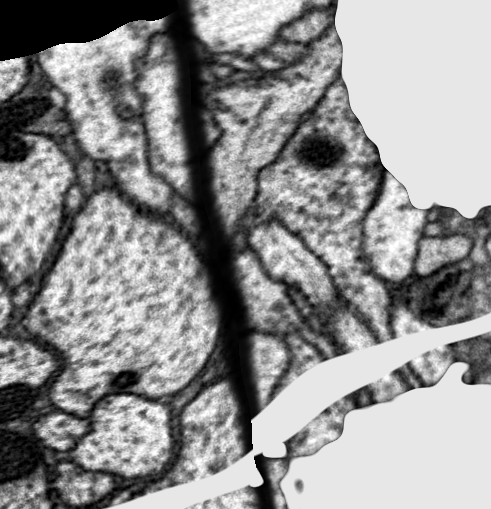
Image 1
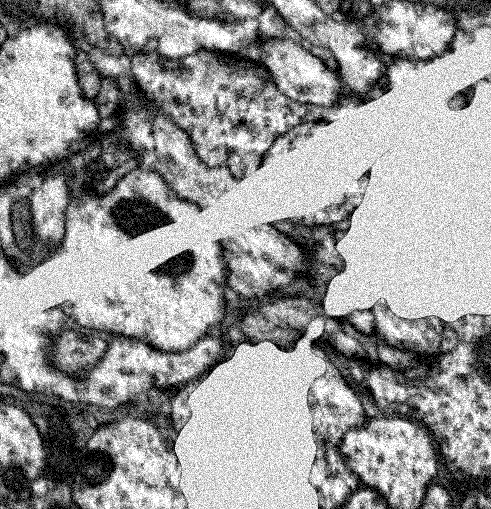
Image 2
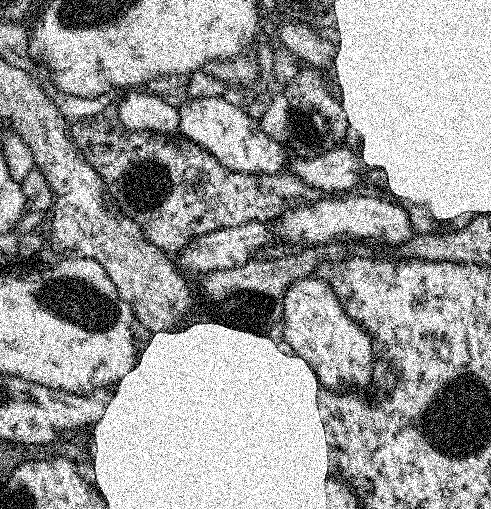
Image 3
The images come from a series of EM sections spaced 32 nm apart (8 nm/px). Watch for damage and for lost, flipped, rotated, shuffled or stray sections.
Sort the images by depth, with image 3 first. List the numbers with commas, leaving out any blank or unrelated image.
3, 1, 2

